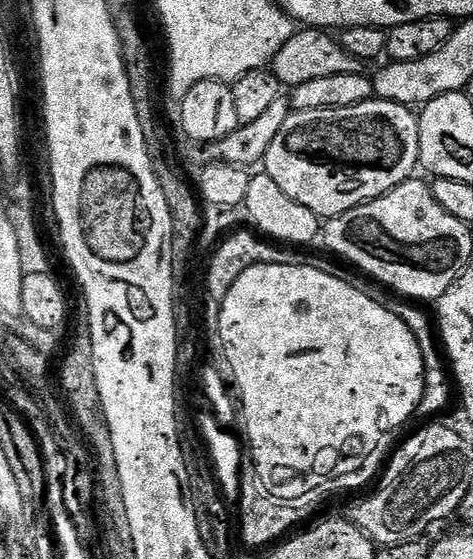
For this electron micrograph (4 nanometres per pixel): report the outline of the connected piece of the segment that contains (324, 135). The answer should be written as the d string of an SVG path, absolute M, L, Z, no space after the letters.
M372 98L357 102L357 106L341 106L325 110L292 111L285 126L277 133L277 138L269 145L267 155L261 164L265 175L273 178L293 202L309 206L313 214L320 218L330 218L353 210L358 204L368 204L379 196L386 196L398 184L412 179L414 168L420 167L419 159L419 119L408 105L392 100Z

